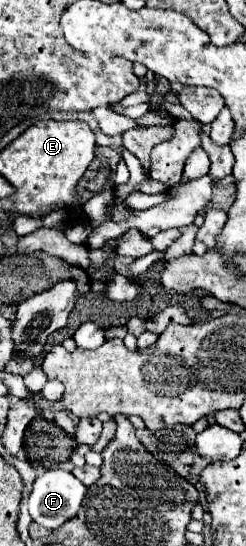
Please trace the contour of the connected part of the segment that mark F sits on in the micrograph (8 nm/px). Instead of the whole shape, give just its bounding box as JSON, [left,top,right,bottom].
[29,469,87,529]

